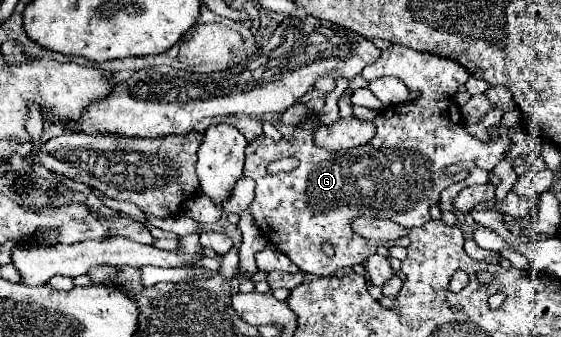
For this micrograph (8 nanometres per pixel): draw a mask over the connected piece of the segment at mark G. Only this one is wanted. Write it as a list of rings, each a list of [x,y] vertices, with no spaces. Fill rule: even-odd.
[[[393,43],[389,49],[385,49],[381,53],[381,57],[373,65],[367,65],[363,69],[361,76],[366,81],[372,81],[382,76],[403,79],[409,89],[419,91],[419,97],[407,105],[383,109],[381,111],[381,125],[377,127],[377,135],[369,143],[365,143],[361,147],[353,147],[349,151],[335,151],[335,153],[325,151],[323,147],[319,147],[315,143],[315,127],[303,127],[303,125],[299,125],[295,129],[293,141],[273,141],[265,135],[259,135],[245,149],[243,177],[251,177],[257,183],[255,199],[247,211],[251,213],[255,225],[261,229],[261,233],[265,237],[271,237],[267,241],[275,249],[279,249],[281,253],[287,253],[287,257],[301,271],[317,275],[317,277],[333,275],[333,273],[343,271],[343,269],[351,269],[353,265],[363,263],[369,255],[375,253],[377,241],[363,239],[363,237],[355,235],[355,231],[353,231],[353,219],[355,217],[385,217],[385,219],[391,219],[393,223],[401,225],[403,229],[421,227],[427,221],[431,221],[429,205],[439,201],[441,191],[451,187],[457,181],[463,181],[469,175],[469,169],[463,169],[455,175],[447,175],[445,173],[447,167],[457,165],[457,163],[477,163],[479,169],[491,171],[497,163],[503,161],[503,156],[509,147],[513,147],[511,137],[491,135],[489,141],[483,143],[477,137],[467,133],[463,119],[461,119],[461,111],[455,103],[457,87],[467,81],[467,71],[465,71],[465,67],[461,67],[453,59],[437,57],[431,53],[421,53],[421,51],[415,51],[411,47]],[[283,155],[297,155],[297,159],[301,161],[301,167],[297,167],[291,173],[271,175],[267,171],[267,167],[273,161],[281,159]],[[325,241],[335,245],[333,257],[325,257],[321,253],[319,245]]]

